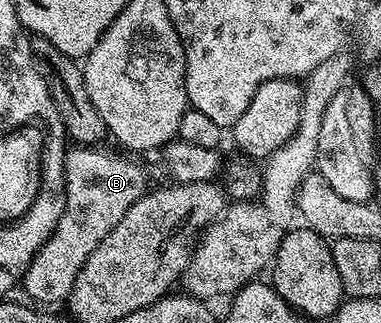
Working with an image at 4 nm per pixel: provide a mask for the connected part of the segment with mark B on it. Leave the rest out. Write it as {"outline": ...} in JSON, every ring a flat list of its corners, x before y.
{"outline":[[75,145,70,148,63,162,63,176,65,177,65,201,63,202,63,212,57,221,57,229,49,236,40,251,33,257,33,261,27,266,27,272,24,273,21,280,21,291,24,291,31,300,39,305,47,305,43,303,59,303,62,304,67,296,71,294,73,285,77,281,77,273,85,265,85,261,89,261,89,253,93,253,93,249,97,249,97,245,101,245,101,241,105,241,105,237,109,237,109,233,113,233,113,225,117,225,117,221,121,221,121,217,125,217,125,213,129,213,129,209,138,201,142,195,146,195,149,190,147,184,147,171,139,163,134,163,126,154,120,153,118,150,106,151,106,146,103,145]]}

